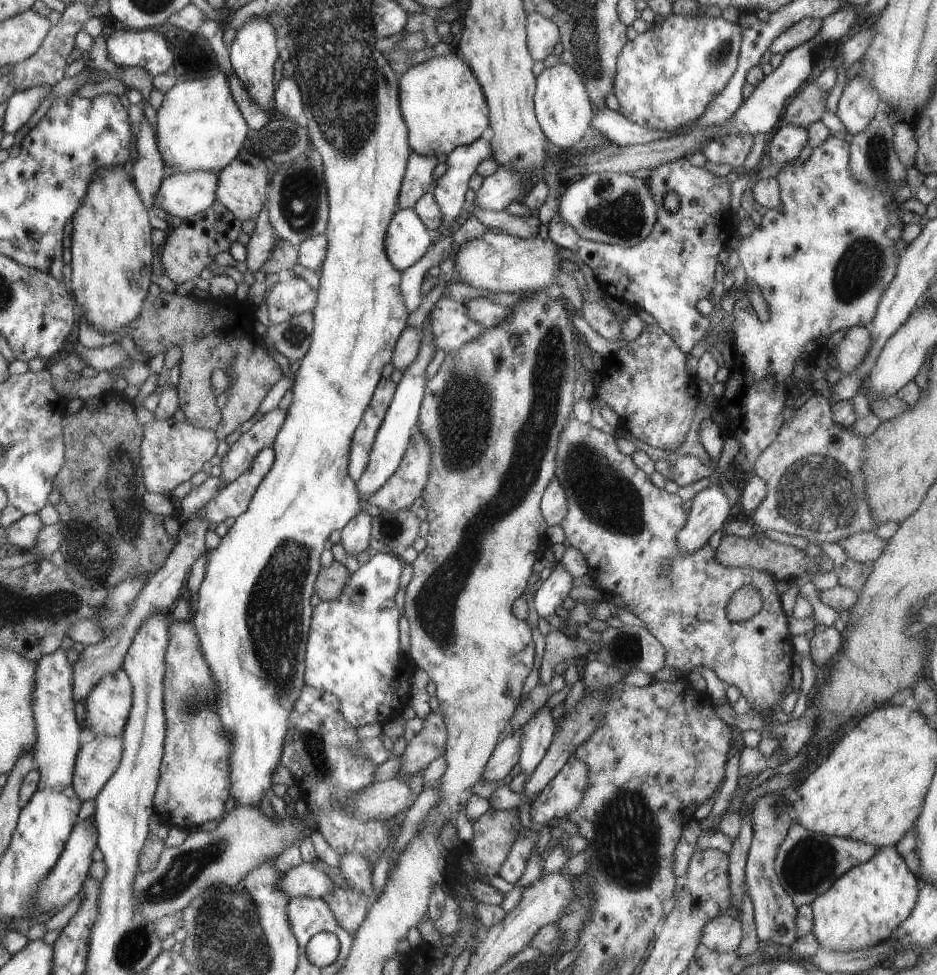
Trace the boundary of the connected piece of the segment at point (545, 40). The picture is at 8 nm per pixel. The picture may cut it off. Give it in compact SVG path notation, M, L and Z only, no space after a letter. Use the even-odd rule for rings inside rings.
M539 13L530 14L528 48L534 61L544 61L549 55L553 54L560 38L561 32L552 20Z

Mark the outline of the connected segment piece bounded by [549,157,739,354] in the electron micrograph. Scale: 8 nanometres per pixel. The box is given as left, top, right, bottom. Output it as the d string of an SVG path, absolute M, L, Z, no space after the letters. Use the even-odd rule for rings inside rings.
M684 157L662 164L654 169L645 181L649 183L654 201L657 203L657 222L650 235L635 247L624 248L620 245L608 245L582 239L577 230L567 224L558 213L550 220L549 236L556 245L572 251L592 269L596 283L606 299L642 309L652 315L652 318L656 320L656 325L673 338L678 349L688 354L696 346L696 342L704 338L706 330L710 328L711 320L696 310L696 302L710 297L710 290L714 284L714 270L718 262L716 256L726 246L726 242L732 239L732 234L736 234L736 225L739 224L728 204L730 184L726 177L716 178L705 168L695 168ZM669 193L675 193L679 199L677 211L665 208L665 197Z

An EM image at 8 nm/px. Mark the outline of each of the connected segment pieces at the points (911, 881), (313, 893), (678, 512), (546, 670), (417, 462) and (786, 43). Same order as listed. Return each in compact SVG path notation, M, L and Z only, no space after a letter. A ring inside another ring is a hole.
M896 845L880 847L866 863L858 864L841 877L819 899L811 905L813 909L813 933L820 947L832 951L854 951L869 948L884 941L893 931L909 919L920 898L918 876L907 864Z
M303 862L300 866L292 868L283 874L281 887L291 898L298 896L322 899L327 896L335 884L332 878L324 872L324 868L316 866L313 862Z
M573 417L566 431L562 432L557 478L561 480L569 505L568 514L560 524L566 539L571 547L584 554L594 588L597 587L605 597L621 602L662 644L666 650L663 668L674 668L682 678L700 667L712 669L728 686L738 687L752 703L754 711L772 710L790 682L794 656L792 638L790 646L786 642L786 636L790 634L786 622L788 616L782 610L774 576L751 567L738 567L736 570L722 567L708 543L692 553L681 551L678 532L682 532L686 525L682 498L654 485L650 474L638 468L631 456L620 452L615 437L597 430L590 423L583 424ZM750 584L762 594L762 610L745 623L732 623L726 614L731 596L740 587Z
M552 628L552 631L546 636L546 650L538 684L548 686L555 675L555 667L558 664L586 655L589 650L586 641L582 641L574 635L565 635L563 631Z
M416 430L396 473L367 502L388 511L413 508L413 502L425 492L432 462L433 448L425 434Z
M814 18L801 19L796 24L791 25L785 32L782 32L772 45L770 49L772 53L780 53L786 55L798 46L804 45L808 40L816 37L822 29L823 20Z

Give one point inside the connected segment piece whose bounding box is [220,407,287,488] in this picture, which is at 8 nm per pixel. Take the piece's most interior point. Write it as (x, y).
(263, 434)

